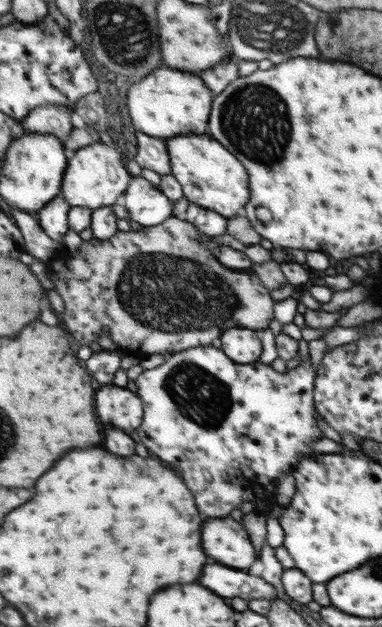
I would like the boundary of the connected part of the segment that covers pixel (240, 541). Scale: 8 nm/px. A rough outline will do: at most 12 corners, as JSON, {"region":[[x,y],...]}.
{"region":[[209,517],[207,555],[248,571],[259,553],[243,524]]}

